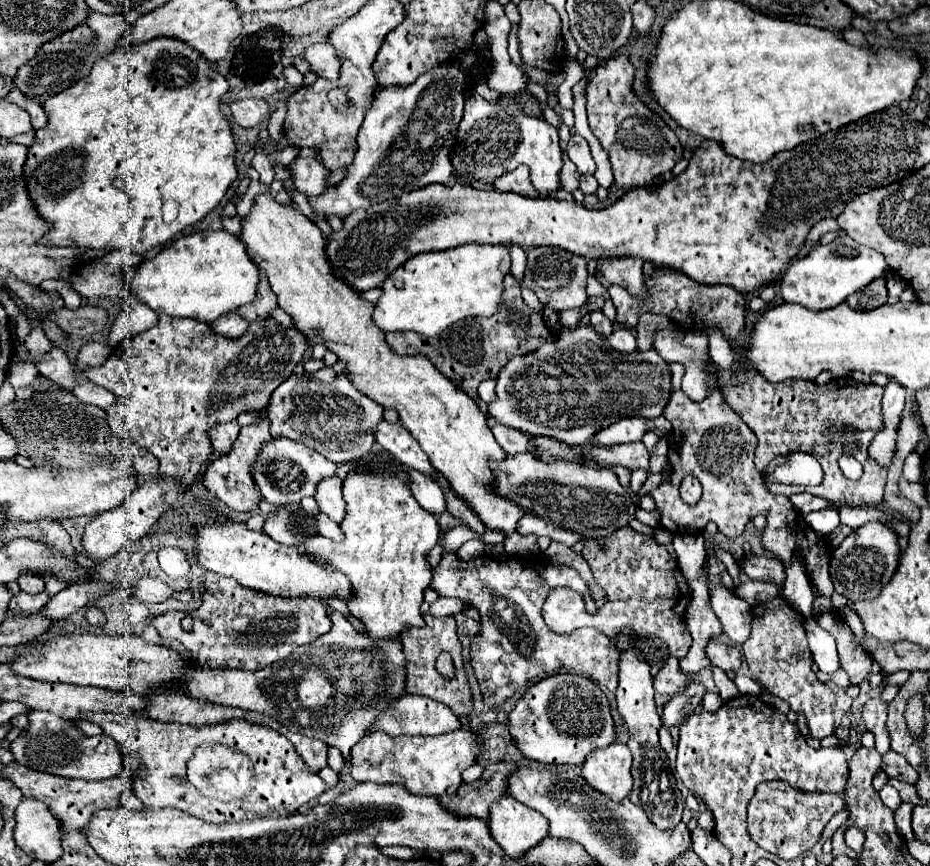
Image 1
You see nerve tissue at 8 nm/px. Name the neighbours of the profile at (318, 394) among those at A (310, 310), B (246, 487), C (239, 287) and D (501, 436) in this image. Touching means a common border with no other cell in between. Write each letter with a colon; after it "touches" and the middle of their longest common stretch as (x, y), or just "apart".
A: touches (361, 391)
B: touches (268, 423)
C: apart
D: apart

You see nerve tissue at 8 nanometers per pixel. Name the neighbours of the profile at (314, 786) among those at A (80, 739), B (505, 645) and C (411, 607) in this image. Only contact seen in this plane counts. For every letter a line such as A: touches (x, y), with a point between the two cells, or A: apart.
A: touches (119, 749)
B: apart
C: apart

